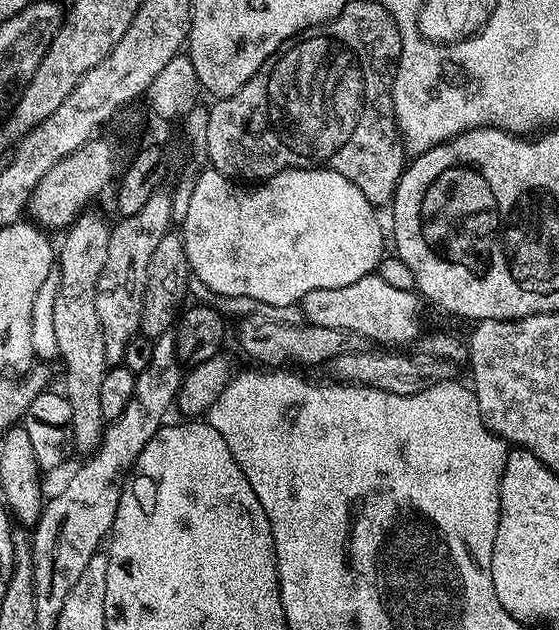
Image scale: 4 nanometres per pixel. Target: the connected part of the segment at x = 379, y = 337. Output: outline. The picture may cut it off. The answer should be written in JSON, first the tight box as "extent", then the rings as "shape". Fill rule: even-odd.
{"extent":[299,272,423,348],"shape":[[[377,272],[363,276],[363,280],[355,280],[355,284],[347,284],[347,288],[319,288],[315,292],[307,292],[307,296],[299,304],[299,310],[305,313],[304,321],[311,325],[322,325],[323,328],[346,329],[357,333],[370,343],[382,342],[385,348],[401,348],[404,342],[416,343],[422,337],[421,306],[423,302],[414,291],[400,291],[380,278]]]}

